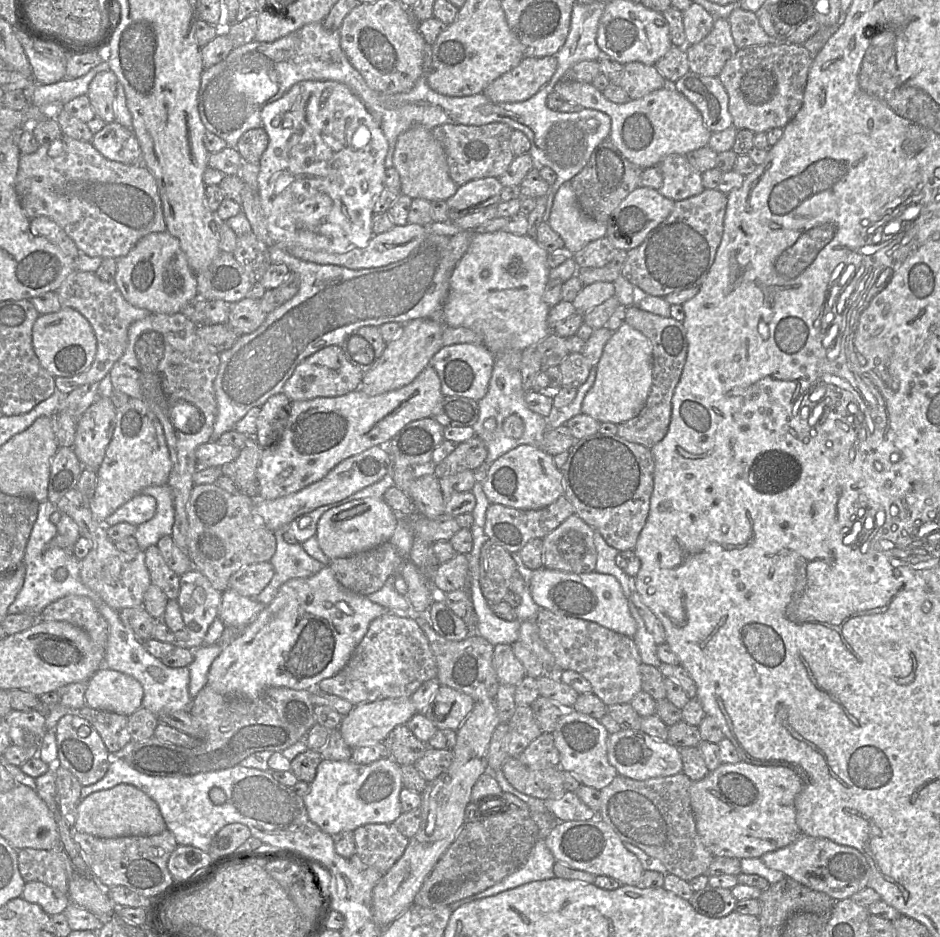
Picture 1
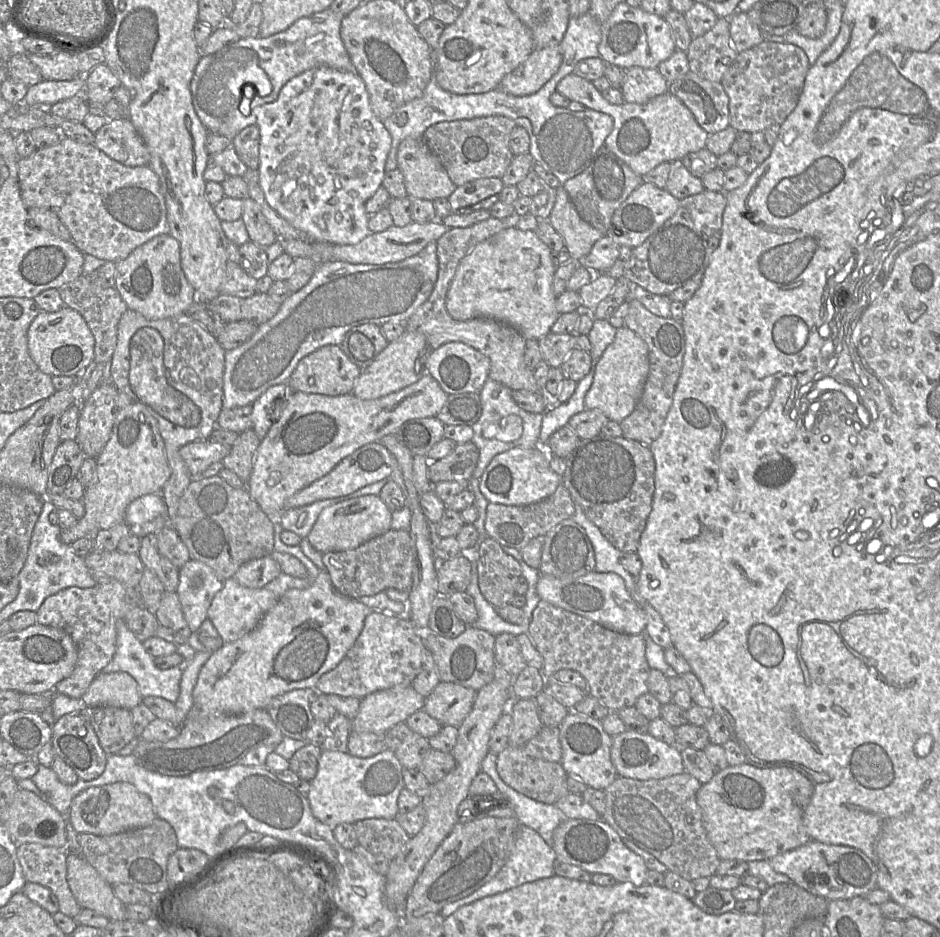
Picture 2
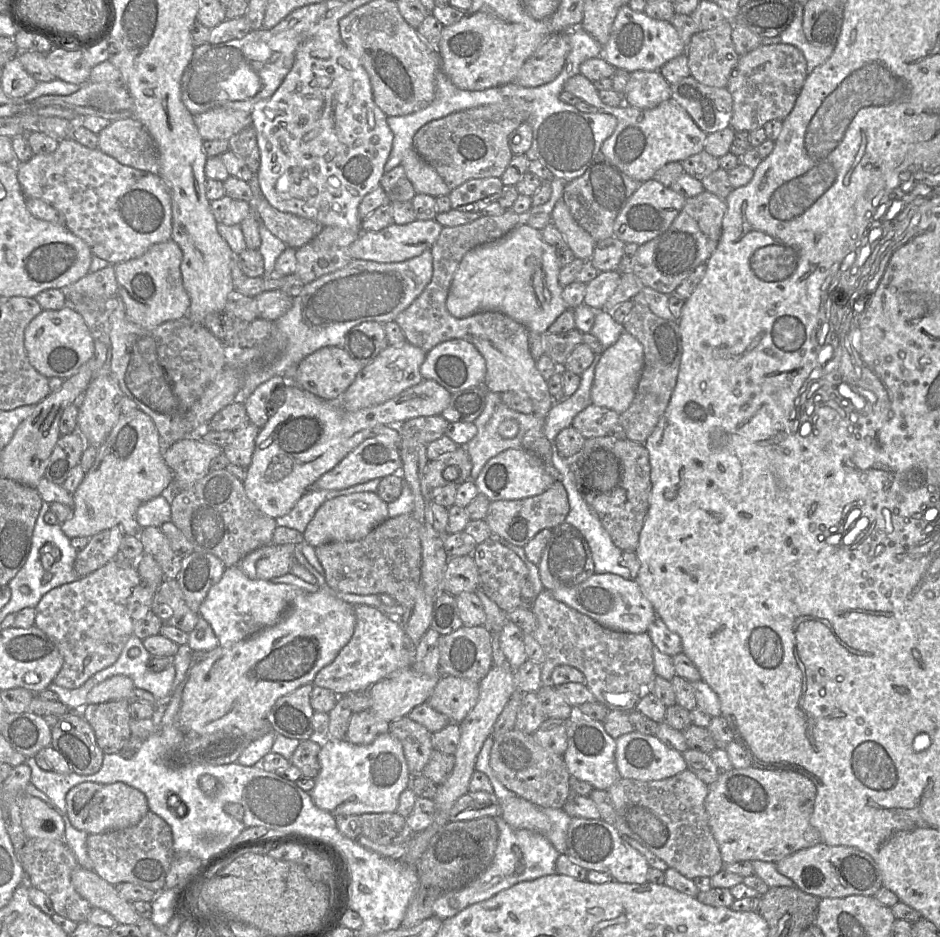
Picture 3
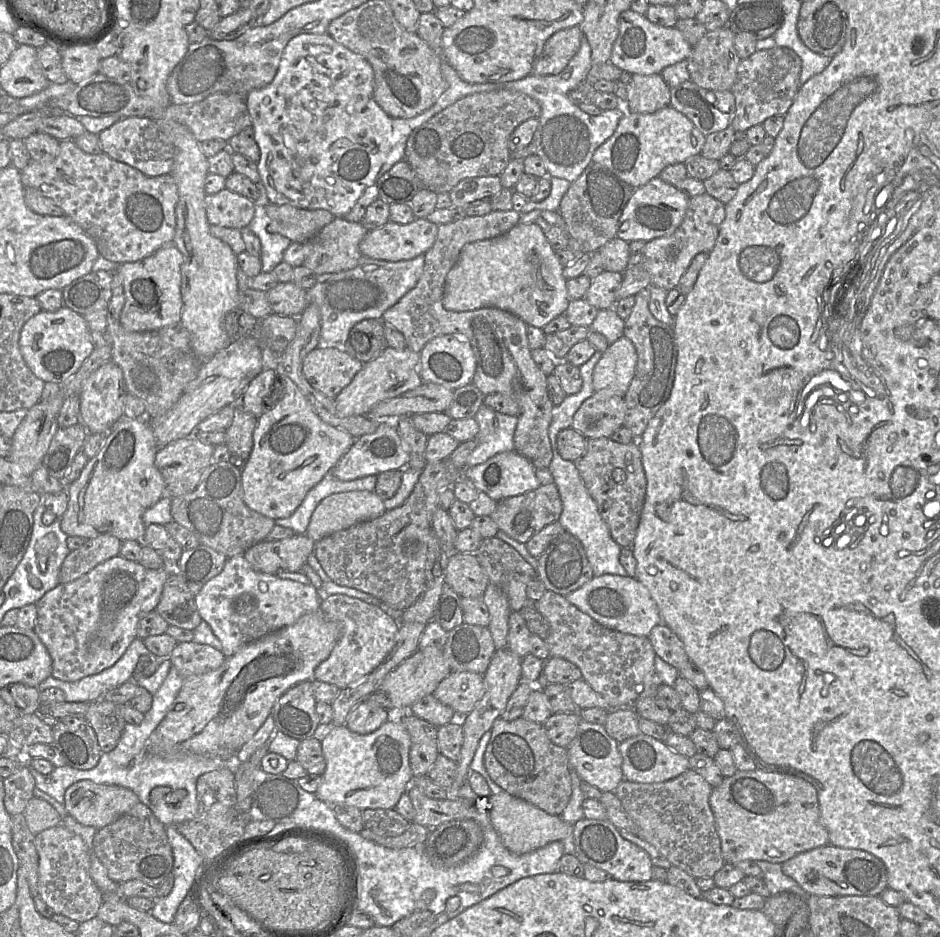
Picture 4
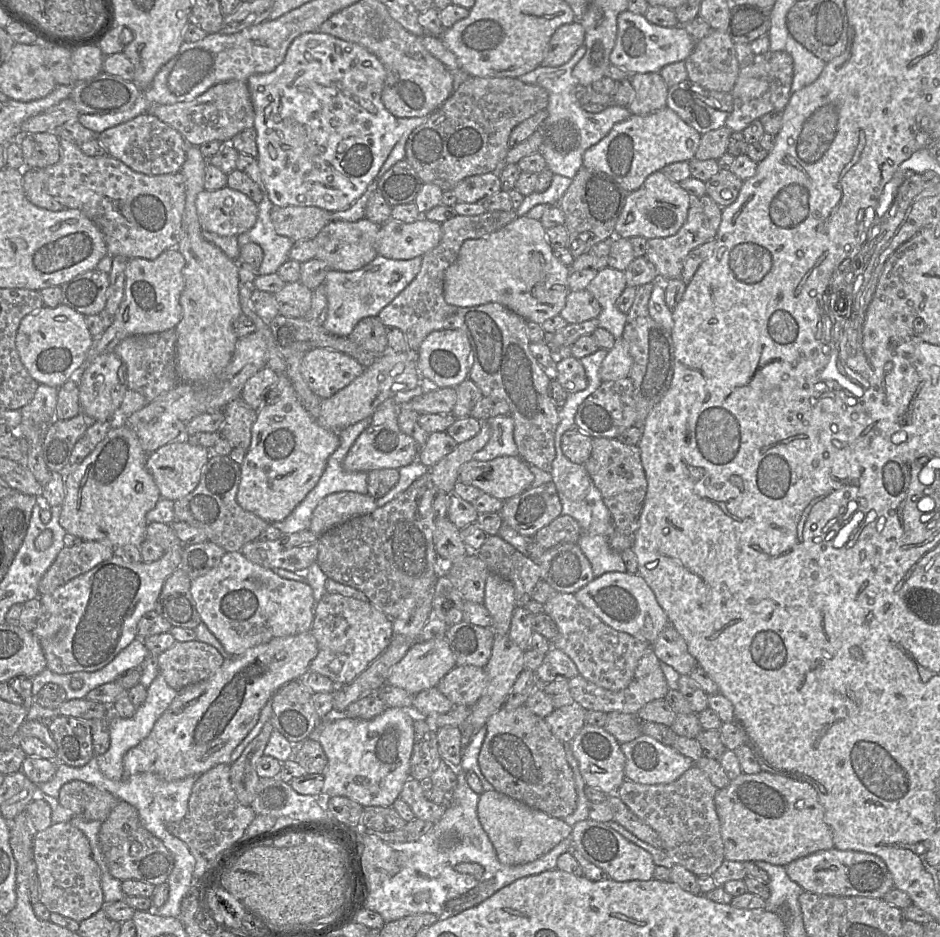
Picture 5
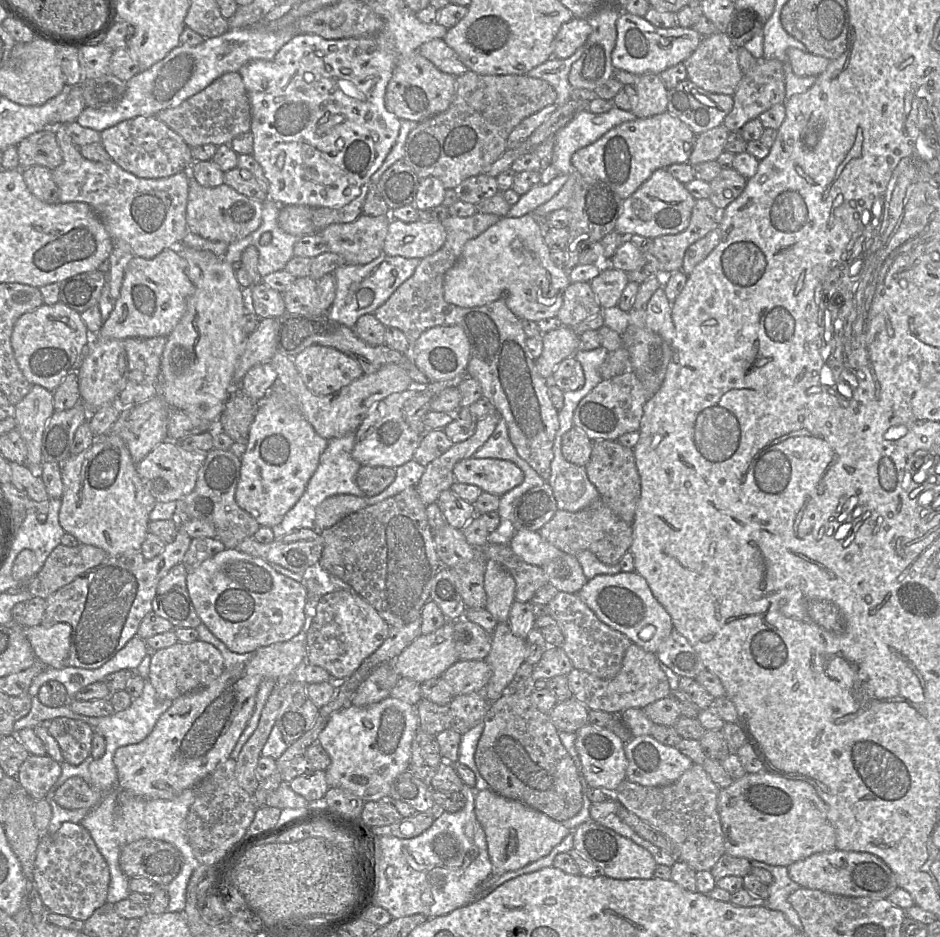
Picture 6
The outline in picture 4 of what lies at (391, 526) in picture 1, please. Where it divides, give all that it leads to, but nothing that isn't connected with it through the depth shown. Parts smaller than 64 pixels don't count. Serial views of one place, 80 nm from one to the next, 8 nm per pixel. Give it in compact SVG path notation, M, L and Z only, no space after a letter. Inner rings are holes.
M370 491L332 494L315 508L306 535L314 542L357 523L381 516L386 511L383 501Z

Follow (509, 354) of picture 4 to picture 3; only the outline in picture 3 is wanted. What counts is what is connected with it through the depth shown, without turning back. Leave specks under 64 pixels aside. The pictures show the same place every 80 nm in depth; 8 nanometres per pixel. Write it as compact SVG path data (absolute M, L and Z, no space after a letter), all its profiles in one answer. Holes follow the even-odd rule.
M506 209L501 215L483 215L467 224L443 227L430 248L433 258L431 281L410 306L396 317L395 322L402 329L406 341L425 352L451 339L463 339L473 344L486 362L486 375L482 384L485 390L496 393L514 391L532 401L532 413L537 418L537 424L525 433L522 448L538 456L544 463L552 463L551 444L544 434L544 424L554 401L548 383L538 371L536 361L529 351L529 330L501 312L486 311L456 318L446 308L451 282L465 254L479 245L502 238L517 225L518 214L512 209Z

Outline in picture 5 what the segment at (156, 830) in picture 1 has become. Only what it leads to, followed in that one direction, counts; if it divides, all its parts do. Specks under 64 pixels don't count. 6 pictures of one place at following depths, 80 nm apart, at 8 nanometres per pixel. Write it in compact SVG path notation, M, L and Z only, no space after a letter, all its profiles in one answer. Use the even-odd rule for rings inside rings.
M79 780L65 783L59 790L57 800L65 809L71 810L75 817L101 822L108 817L110 811L118 802L118 799L111 793Z

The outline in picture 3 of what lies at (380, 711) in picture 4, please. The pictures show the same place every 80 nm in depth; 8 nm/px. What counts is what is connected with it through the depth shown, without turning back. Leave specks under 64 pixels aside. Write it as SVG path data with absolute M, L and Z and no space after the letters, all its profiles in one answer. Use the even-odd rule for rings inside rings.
M370 710L353 713L346 740L355 745L369 745L378 736L389 733L390 723L376 717Z

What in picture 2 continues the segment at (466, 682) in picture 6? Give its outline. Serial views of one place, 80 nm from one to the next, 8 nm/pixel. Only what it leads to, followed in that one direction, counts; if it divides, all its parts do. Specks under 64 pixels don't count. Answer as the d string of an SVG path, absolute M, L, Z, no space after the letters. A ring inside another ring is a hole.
M440 681L426 697L423 709L442 726L459 727L472 710L477 691Z

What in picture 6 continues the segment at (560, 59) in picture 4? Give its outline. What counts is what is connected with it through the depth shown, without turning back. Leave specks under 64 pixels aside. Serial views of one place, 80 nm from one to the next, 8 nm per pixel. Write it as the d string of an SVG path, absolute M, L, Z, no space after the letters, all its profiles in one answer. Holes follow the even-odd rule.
M573 17L564 23L558 31L553 42L552 58L565 59L583 47L592 32L592 28L583 18Z

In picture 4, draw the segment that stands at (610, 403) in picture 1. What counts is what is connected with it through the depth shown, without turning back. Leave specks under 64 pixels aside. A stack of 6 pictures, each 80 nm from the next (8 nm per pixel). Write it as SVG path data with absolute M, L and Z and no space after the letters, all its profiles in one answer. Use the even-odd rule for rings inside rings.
M620 337L603 352L593 371L595 392L608 389L616 395L625 396L634 377L637 352L633 343Z

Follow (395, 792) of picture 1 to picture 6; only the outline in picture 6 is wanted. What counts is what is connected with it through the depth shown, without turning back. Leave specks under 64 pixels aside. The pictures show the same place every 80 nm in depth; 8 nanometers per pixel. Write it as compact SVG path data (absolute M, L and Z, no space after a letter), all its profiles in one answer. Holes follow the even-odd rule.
M390 696L367 707L357 707L351 704L333 713L318 736L318 742L331 759L331 764L326 770L328 787L347 790L364 802L389 799L392 782L408 770L411 744L417 730L417 705L411 705Z

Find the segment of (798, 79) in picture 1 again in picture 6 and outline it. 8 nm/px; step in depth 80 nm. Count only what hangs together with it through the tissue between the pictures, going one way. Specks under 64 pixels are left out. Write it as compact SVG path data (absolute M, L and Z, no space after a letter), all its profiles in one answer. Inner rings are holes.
M757 59L756 64L743 74L737 90L732 96L734 100L733 109L725 117L722 125L730 132L740 132L747 122L758 118L772 106L785 103L785 75L782 62L776 59Z

